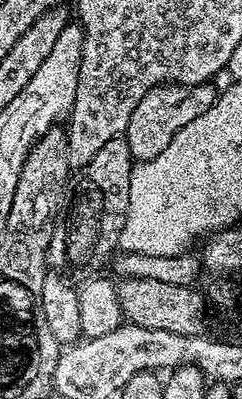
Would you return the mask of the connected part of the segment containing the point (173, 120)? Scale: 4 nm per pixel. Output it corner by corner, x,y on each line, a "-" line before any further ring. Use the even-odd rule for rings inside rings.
212,83
204,84
156,84
143,98
139,98
139,106
131,114
131,122
125,127
124,138
129,143
129,149
134,161
140,162
155,158
155,154
163,154
167,142
175,138
175,134
187,122
199,118
217,102
218,89
213,89

